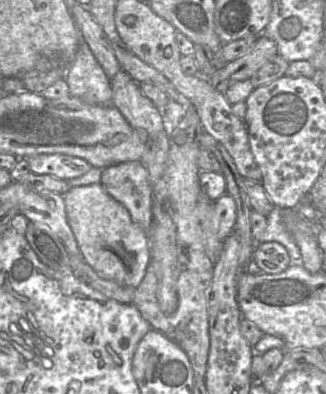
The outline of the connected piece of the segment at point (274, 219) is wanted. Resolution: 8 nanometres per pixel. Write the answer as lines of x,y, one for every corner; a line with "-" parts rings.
279,207
272,209
270,214
267,216
265,230
257,242
261,244
267,242
277,242
286,249
290,257
291,264
300,263
300,249
292,235
285,227
283,223
283,210

